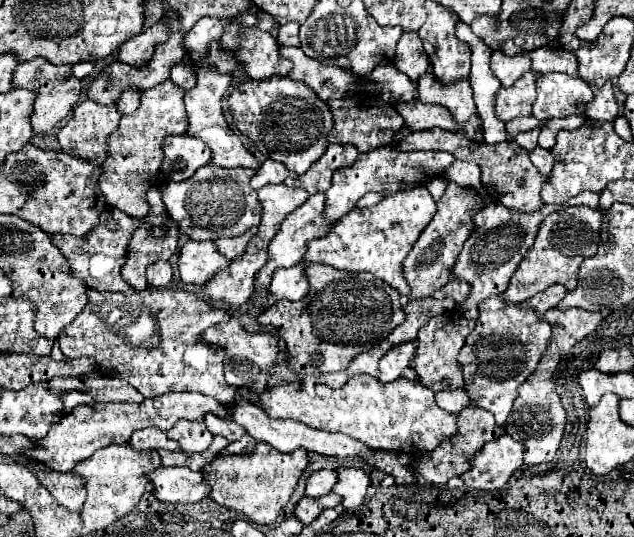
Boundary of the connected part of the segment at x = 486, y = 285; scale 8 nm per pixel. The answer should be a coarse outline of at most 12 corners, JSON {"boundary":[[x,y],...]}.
{"boundary":[[597,192],[525,214],[487,204],[451,274],[485,296],[503,294],[545,216],[599,206]]}

